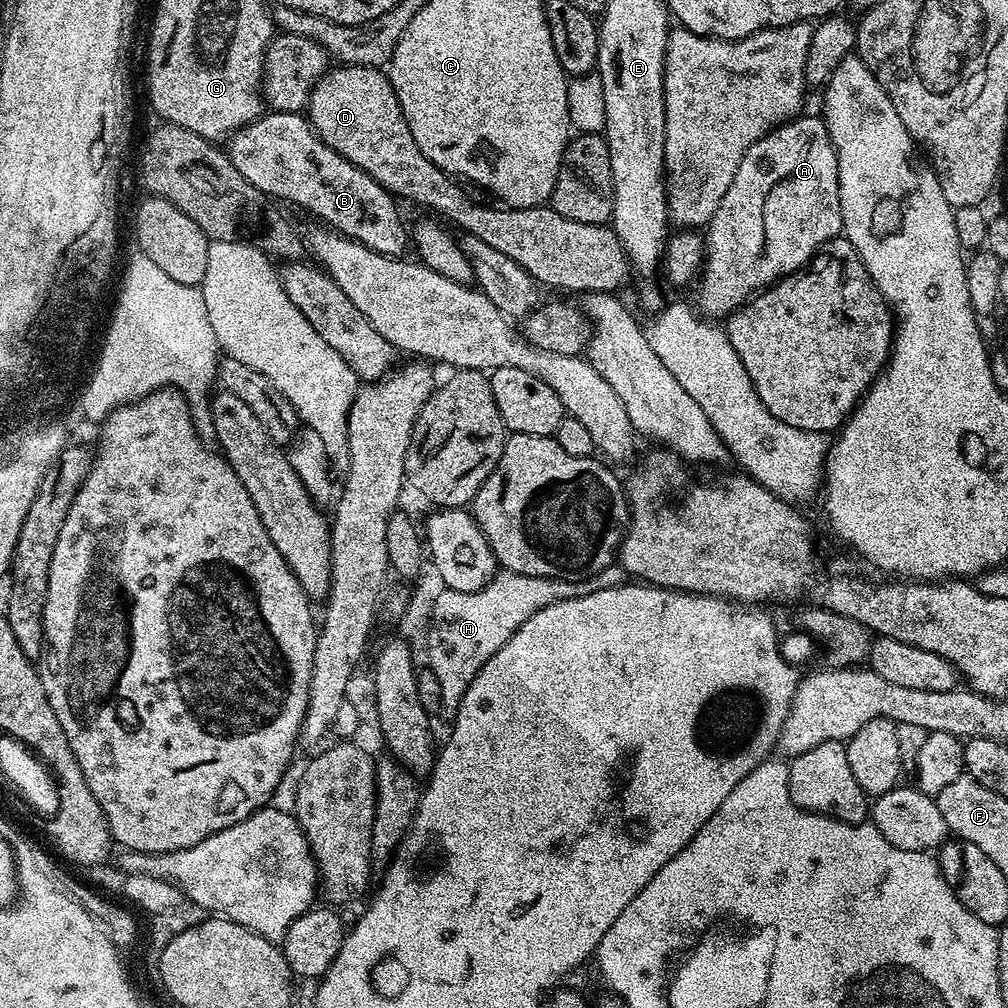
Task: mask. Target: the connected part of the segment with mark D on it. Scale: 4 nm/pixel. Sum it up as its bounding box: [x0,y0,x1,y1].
[306,64,630,294]

